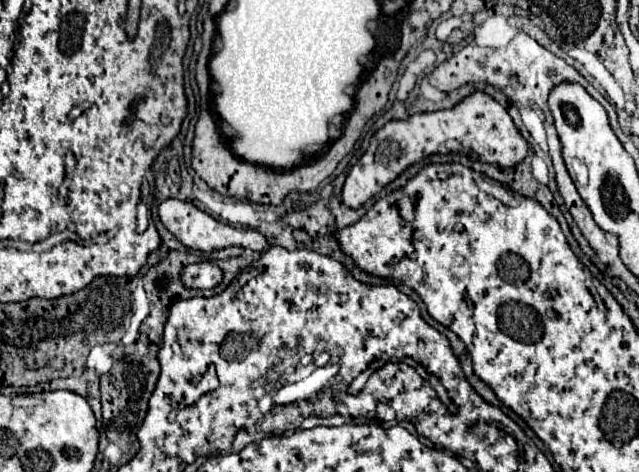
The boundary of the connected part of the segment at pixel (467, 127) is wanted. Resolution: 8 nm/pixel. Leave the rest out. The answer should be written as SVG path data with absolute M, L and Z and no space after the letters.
M474 91L452 109L430 111L430 113L416 113L408 119L392 119L384 127L380 127L360 157L360 161L350 169L344 187L342 187L342 201L344 205L356 209L364 205L370 197L374 197L384 185L394 181L408 165L422 161L432 153L448 153L446 141L458 141L466 153L474 153L484 163L494 163L500 167L514 167L518 165L526 153L528 143L516 129L508 109L502 107L496 99L482 91Z

